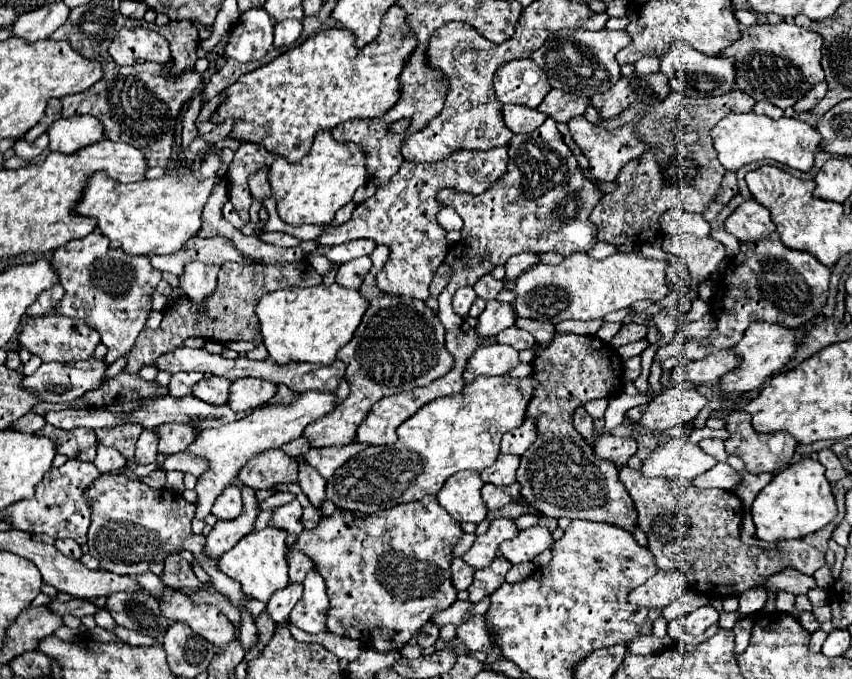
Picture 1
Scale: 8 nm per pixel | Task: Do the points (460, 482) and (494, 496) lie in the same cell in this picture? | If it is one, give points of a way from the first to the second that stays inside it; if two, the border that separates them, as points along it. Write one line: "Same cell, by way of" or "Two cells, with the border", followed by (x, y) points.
Two cells, with the border (484, 484), (483, 488), (481, 489), (481, 495), (488, 510)

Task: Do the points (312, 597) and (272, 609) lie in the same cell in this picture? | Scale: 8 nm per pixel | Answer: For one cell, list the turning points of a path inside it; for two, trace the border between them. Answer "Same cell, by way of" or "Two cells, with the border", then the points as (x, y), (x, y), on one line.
Two cells, with the border (288, 622), (289, 615), (291, 614), (293, 607), (295, 607), (297, 601), (299, 601), (299, 599), (301, 599), (302, 597), (302, 583)

